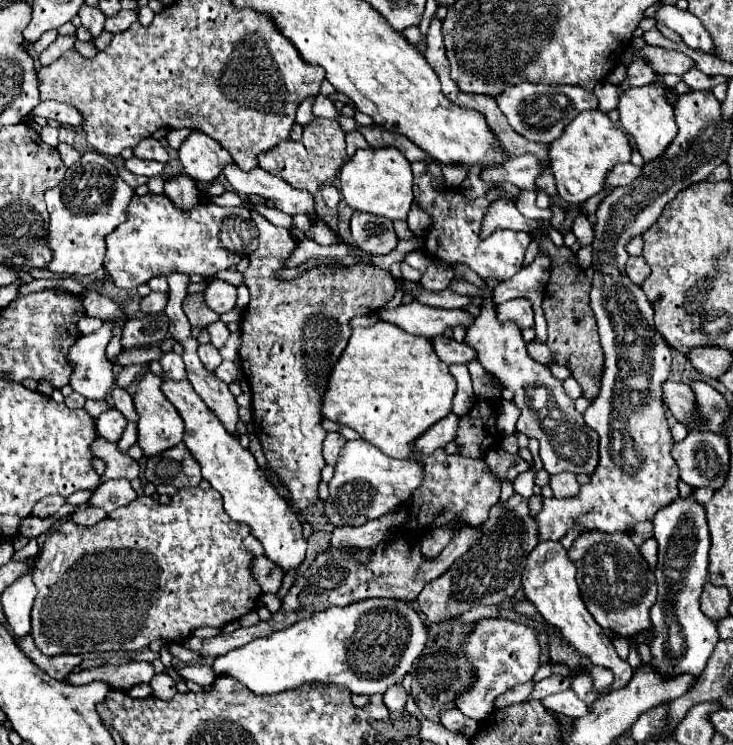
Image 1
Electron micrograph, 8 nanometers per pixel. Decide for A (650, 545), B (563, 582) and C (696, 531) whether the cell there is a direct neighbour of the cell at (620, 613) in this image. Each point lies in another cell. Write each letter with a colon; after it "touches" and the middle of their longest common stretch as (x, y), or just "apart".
A: touches (644, 559)
B: touches (581, 595)
C: touches (655, 599)

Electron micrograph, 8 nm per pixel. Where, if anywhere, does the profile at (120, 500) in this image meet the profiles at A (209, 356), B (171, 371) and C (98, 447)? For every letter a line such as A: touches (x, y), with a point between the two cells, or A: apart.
A: apart
B: apart
C: touches (115, 478)

